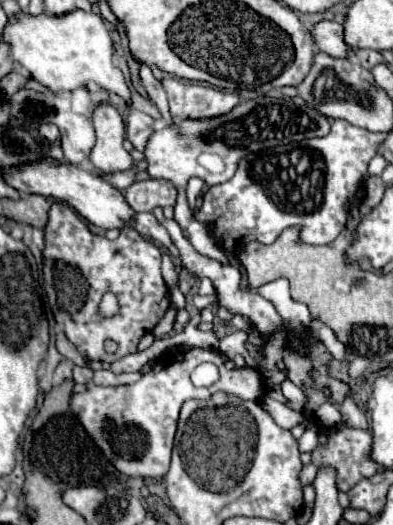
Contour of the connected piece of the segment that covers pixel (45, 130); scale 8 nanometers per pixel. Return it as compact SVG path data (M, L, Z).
M43 123L43 125L39 127L39 135L41 135L45 141L53 143L53 141L57 141L57 137L59 137L59 129L57 129L53 123Z

